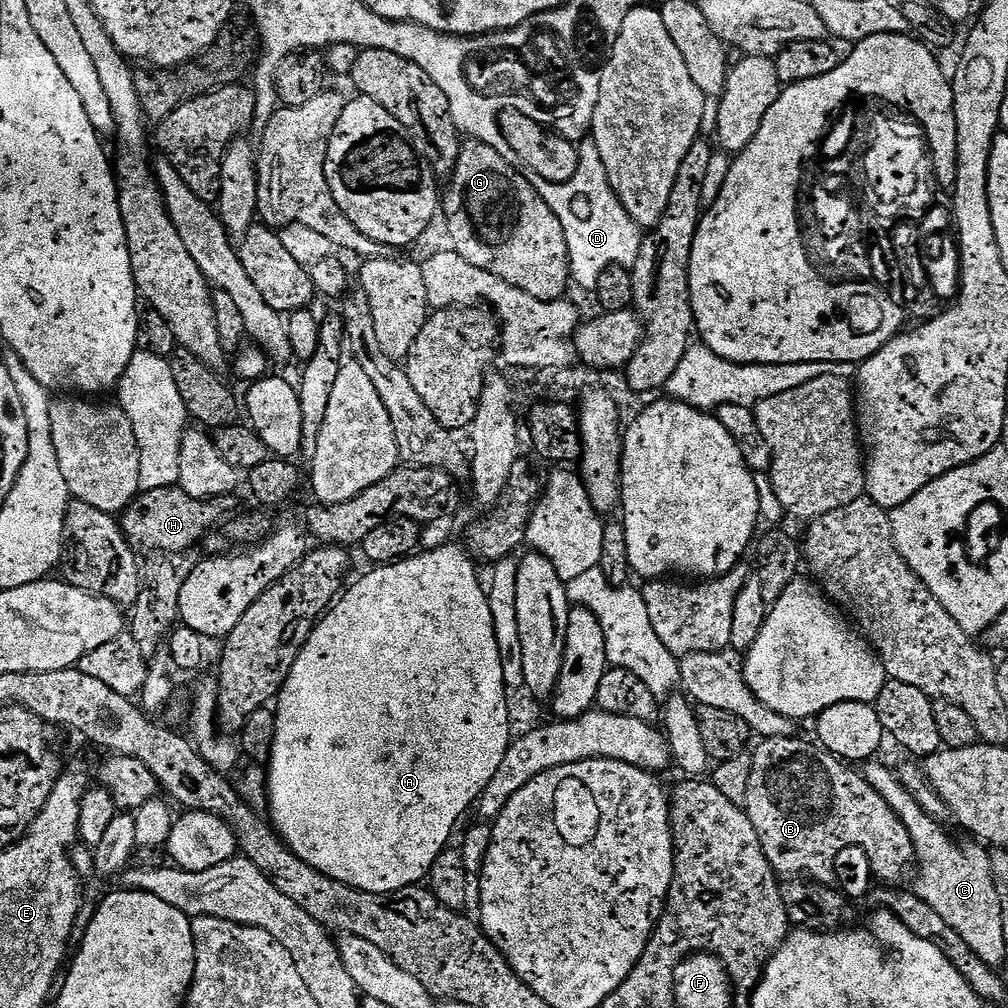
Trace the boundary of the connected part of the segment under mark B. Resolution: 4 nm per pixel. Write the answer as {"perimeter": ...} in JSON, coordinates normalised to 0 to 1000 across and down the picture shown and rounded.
{"perimeter":[[[763,730],[753,735],[754,739],[748,742],[746,746],[746,755],[748,756],[748,765],[744,768],[744,784],[740,787],[740,796],[736,799],[739,806],[742,807],[744,815],[748,815],[748,823],[752,823],[752,835],[756,835],[756,843],[760,847],[760,851],[764,855],[764,859],[775,870],[778,871],[801,871],[809,873],[811,877],[828,878],[829,868],[827,867],[827,851],[831,851],[831,847],[835,847],[835,843],[839,843],[843,839],[851,839],[855,843],[859,843],[859,847],[863,851],[863,859],[865,860],[865,868],[873,875],[893,875],[897,868],[902,868],[903,862],[906,860],[909,852],[909,844],[907,843],[907,835],[903,831],[903,823],[899,823],[899,819],[891,812],[891,808],[887,808],[887,804],[883,804],[883,800],[879,796],[879,792],[875,792],[875,788],[871,788],[871,784],[867,784],[867,780],[863,780],[863,776],[859,776],[856,765],[849,766],[844,757],[832,754],[827,748],[823,748],[813,737],[807,736],[805,733],[794,734],[790,730]]]}

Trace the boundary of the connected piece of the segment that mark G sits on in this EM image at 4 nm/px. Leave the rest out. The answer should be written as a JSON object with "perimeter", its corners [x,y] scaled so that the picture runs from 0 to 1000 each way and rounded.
{"perimeter":[[[465,138],[457,146],[452,167],[448,170],[444,190],[438,194],[438,210],[444,213],[444,234],[448,237],[447,245],[466,264],[486,268],[494,276],[522,288],[528,296],[535,298],[561,297],[563,286],[565,286],[567,268],[563,255],[562,232],[558,220],[546,208],[546,204],[534,192],[527,178],[511,162],[503,160],[493,149],[479,143],[478,140]]]}

